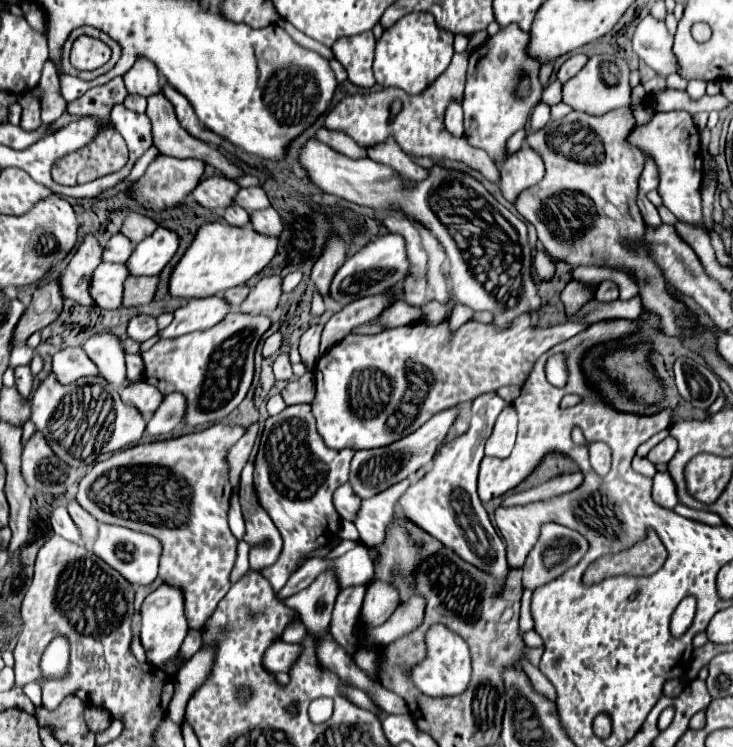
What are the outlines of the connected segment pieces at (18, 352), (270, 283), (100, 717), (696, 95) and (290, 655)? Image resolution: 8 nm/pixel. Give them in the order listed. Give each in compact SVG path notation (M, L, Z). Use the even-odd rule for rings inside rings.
M18 345L12 349L10 353L10 365L12 367L18 367L18 365L30 365L34 357L34 349L30 349L28 345Z
M270 275L262 277L252 289L246 301L240 305L242 313L252 313L258 315L262 311L274 311L282 295L282 277L280 275Z
M86 707L84 711L84 717L86 717L86 723L92 731L102 731L110 725L110 715L108 711L104 709L98 709L98 707Z
M692 79L688 83L688 95L690 95L690 99L700 99L700 97L704 97L704 93L706 93L706 83L704 81Z
M278 639L278 641L274 641L268 649L266 649L266 653L264 653L264 657L262 657L262 663L264 663L264 667L268 669L268 671L272 671L272 673L278 673L278 671L288 671L290 669L290 665L288 663L292 663L292 661L296 661L298 655L300 653L300 645L292 645L292 643L284 643L282 639Z

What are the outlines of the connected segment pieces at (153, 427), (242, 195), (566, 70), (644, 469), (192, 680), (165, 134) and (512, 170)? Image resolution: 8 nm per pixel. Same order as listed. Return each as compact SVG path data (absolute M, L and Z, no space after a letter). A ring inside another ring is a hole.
M178 391L166 395L160 407L156 409L156 413L150 417L146 431L150 435L162 435L162 433L170 433L178 425L184 425L184 407L186 407L184 395L180 395Z
M246 187L246 189L240 189L234 197L234 203L240 205L242 209L246 209L248 213L256 211L256 209L266 209L270 203L268 203L268 197L266 193L260 189L260 187Z
M572 55L572 57L560 67L560 71L558 71L558 81L564 83L564 81L568 81L570 77L574 77L574 75L586 65L586 61L588 61L586 55Z
M634 457L632 461L632 469L644 477L654 477L656 469L654 469L654 463L650 463L646 457Z
M204 647L176 673L174 697L172 697L170 707L168 707L168 717L174 723L178 723L178 725L182 723L186 703L192 697L192 693L202 685L204 677L208 677L208 671L212 667L212 659L214 659L214 651L210 647Z
M162 93L152 95L152 97L148 99L146 115L148 115L148 119L152 121L152 139L154 139L154 145L156 145L156 149L158 149L162 155L176 157L176 159L178 159L178 157L180 157L180 159L188 159L188 157L202 159L204 163L208 163L208 165L220 169L228 179L234 179L234 177L242 175L242 171L240 171L232 161L228 161L228 159L226 159L226 157L224 157L216 147L210 147L208 143L204 143L204 141L200 141L200 139L194 139L192 135L188 135L188 133L180 127L172 103L170 103Z
M524 143L520 151L504 159L500 167L500 191L506 201L514 203L524 189L536 185L542 177L544 161L536 151L532 151L532 147Z

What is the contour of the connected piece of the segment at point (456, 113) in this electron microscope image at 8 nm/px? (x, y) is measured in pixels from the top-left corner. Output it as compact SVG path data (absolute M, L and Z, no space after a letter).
M450 101L448 109L446 109L446 129L452 135L462 135L464 127L462 127L462 105L458 101Z

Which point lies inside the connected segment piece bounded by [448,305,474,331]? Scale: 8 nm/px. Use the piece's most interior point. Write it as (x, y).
(460, 313)

